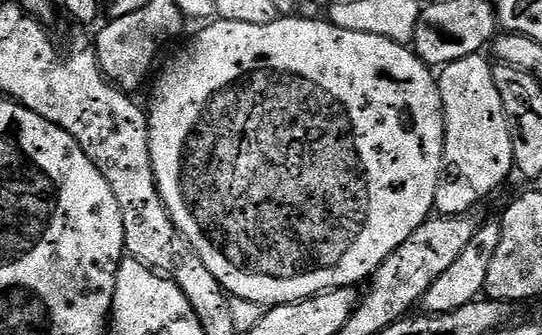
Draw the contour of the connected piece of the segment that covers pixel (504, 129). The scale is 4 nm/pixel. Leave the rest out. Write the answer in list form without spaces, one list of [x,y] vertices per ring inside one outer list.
[[[481,54],[471,56],[470,58],[458,58],[458,62],[450,62],[445,64],[438,72],[438,83],[440,86],[440,97],[442,98],[442,106],[444,107],[444,153],[442,154],[442,162],[444,169],[440,171],[440,181],[438,182],[438,190],[436,191],[436,207],[435,211],[442,216],[462,216],[471,213],[472,208],[476,208],[491,192],[496,192],[508,180],[508,175],[513,175],[512,159],[514,158],[514,150],[510,142],[510,126],[506,122],[506,114],[502,110],[502,96],[498,94],[498,86],[494,86],[494,74],[492,73],[493,65],[488,64],[487,55]]]

